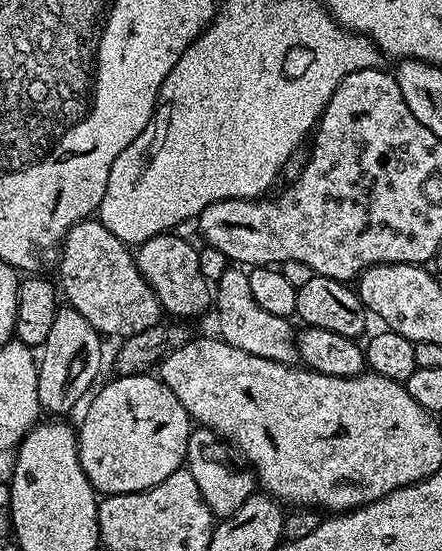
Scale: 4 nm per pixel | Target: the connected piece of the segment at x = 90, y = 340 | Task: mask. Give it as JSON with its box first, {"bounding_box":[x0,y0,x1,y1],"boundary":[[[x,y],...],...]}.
{"bounding_box":[36,308,104,415],"boundary":[[[57,308],[54,327],[50,327],[50,335],[46,335],[46,343],[42,346],[42,356],[36,371],[38,403],[45,414],[68,415],[64,413],[70,412],[80,400],[83,402],[89,396],[90,390],[97,384],[96,376],[99,375],[100,364],[104,361],[100,341],[102,342],[102,334],[90,327],[90,323],[86,323],[86,319],[82,319],[76,309]]]}

